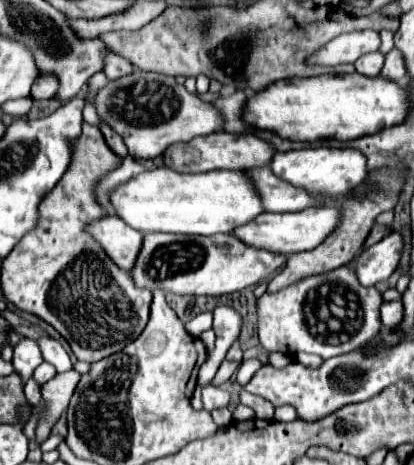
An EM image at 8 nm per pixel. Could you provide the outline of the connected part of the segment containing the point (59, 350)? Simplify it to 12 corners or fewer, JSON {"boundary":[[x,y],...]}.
{"boundary":[[42,337],[44,361],[58,373],[70,371],[72,363],[66,349],[56,339]]}

